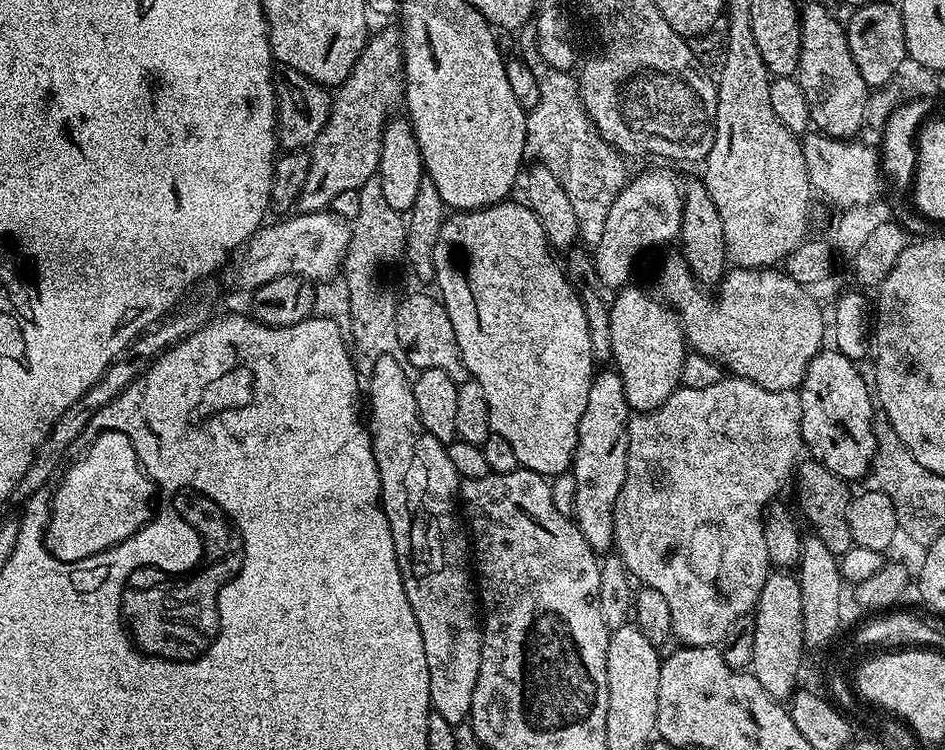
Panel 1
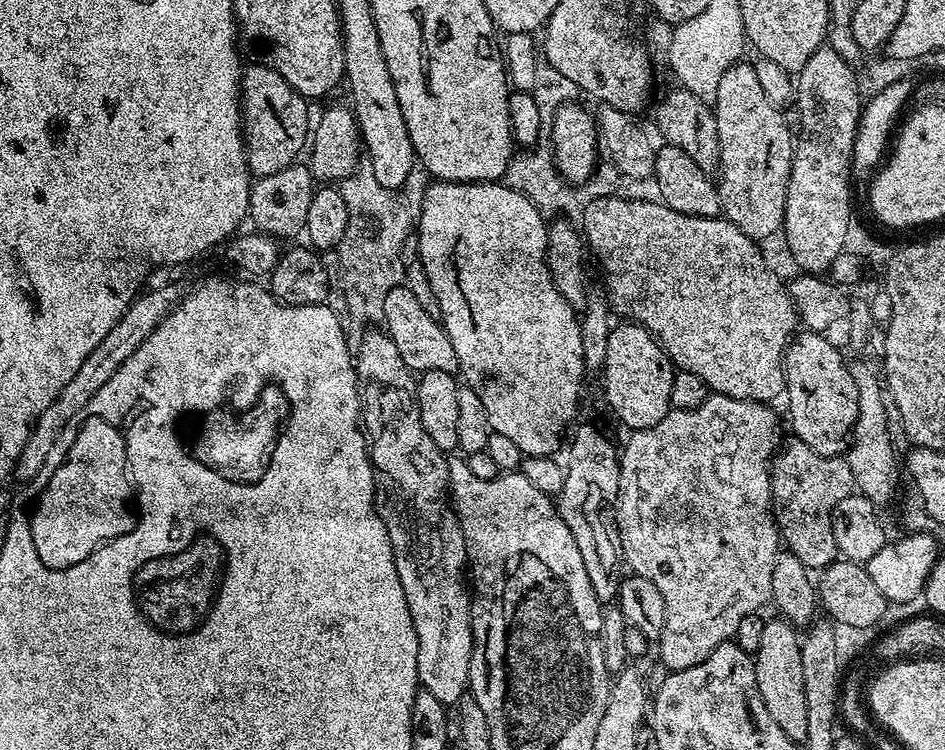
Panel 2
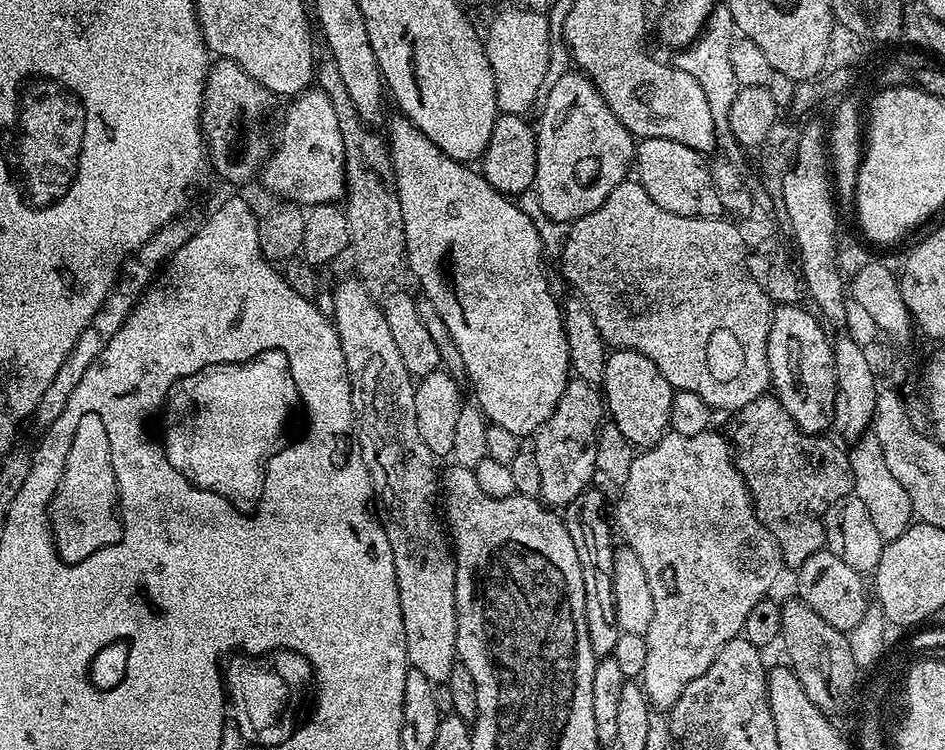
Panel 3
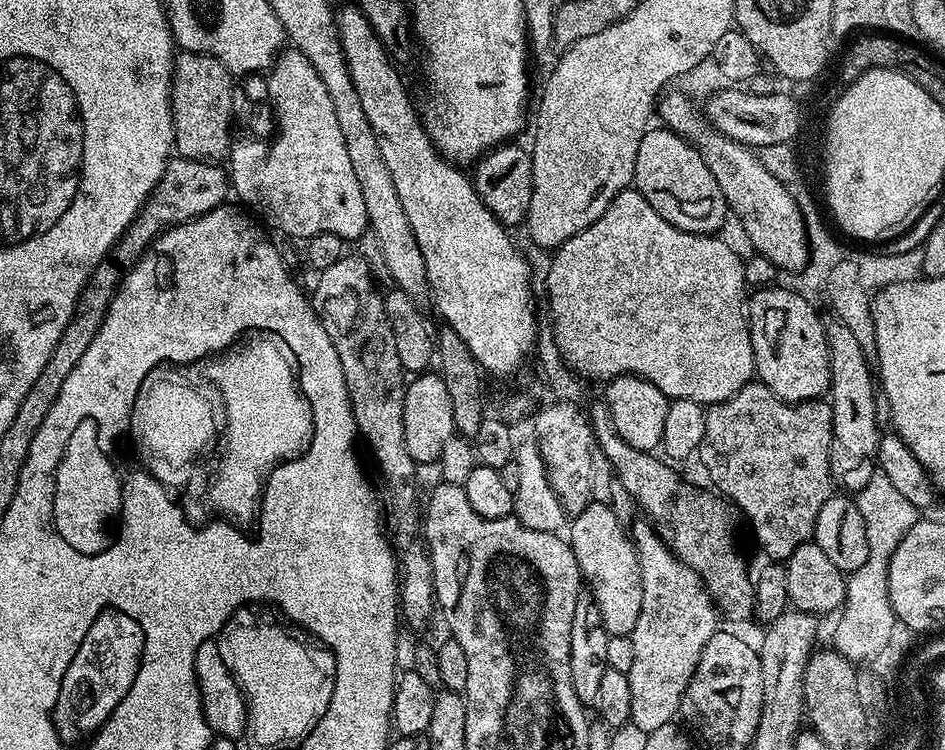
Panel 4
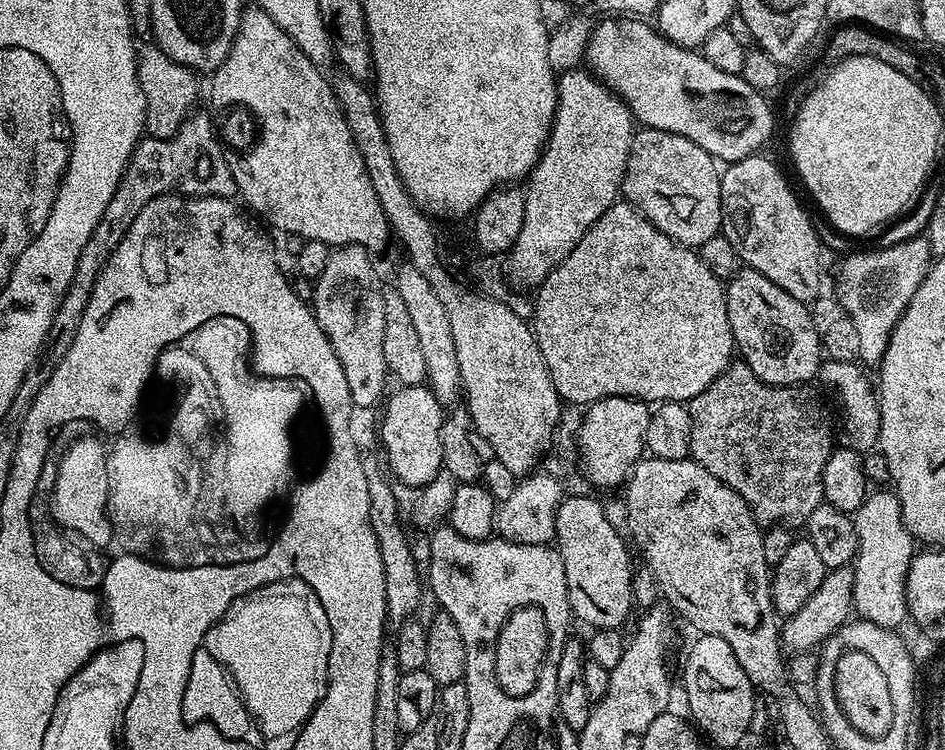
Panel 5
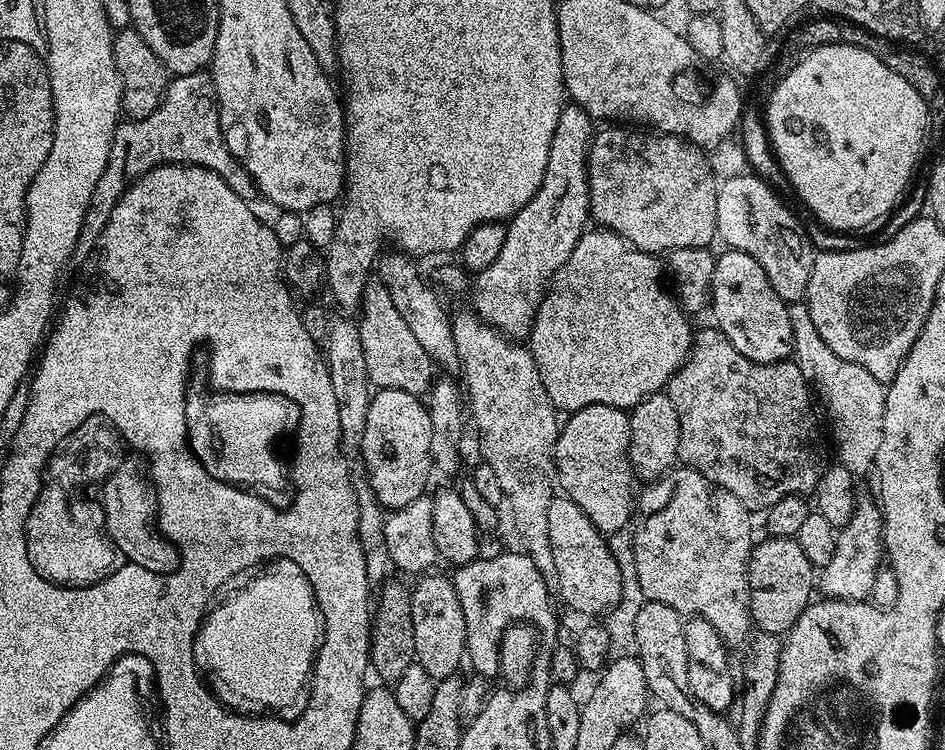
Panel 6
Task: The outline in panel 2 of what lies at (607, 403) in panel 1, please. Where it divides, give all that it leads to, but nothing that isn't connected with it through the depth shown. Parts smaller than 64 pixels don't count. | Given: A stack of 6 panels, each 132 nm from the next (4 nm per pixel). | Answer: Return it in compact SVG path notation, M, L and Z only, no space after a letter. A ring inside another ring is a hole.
M584 424L574 432L571 433L572 449L566 459L562 494L558 497L558 511L570 534L574 534L574 542L578 542L578 551L582 554L590 586L594 586L594 594L601 602L612 602L617 599L622 579L620 531L616 525L620 477L618 448L612 445L611 438L602 429L592 424Z

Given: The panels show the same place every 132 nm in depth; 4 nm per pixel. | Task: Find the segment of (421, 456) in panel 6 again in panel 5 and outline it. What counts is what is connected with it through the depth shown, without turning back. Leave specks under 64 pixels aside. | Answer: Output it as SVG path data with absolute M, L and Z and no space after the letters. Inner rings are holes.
M409 384L397 389L392 397L387 397L388 405L387 400L383 405L384 417L380 420L380 440L384 443L382 452L391 475L397 481L400 479L402 483L409 484L413 490L419 490L443 469L440 431L446 412L424 384Z

